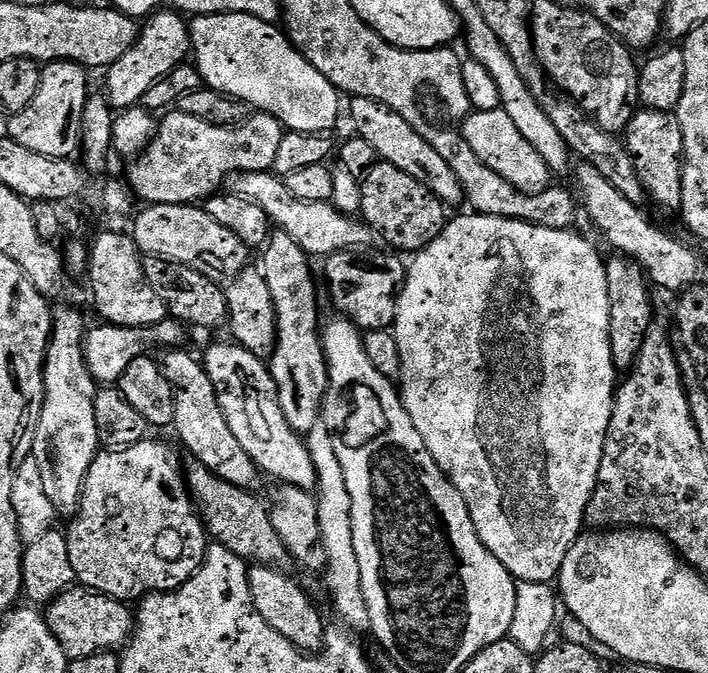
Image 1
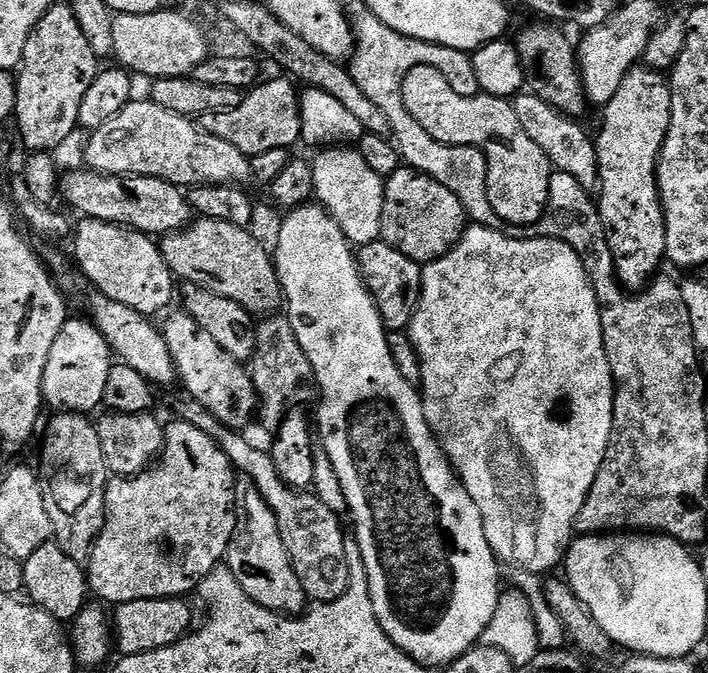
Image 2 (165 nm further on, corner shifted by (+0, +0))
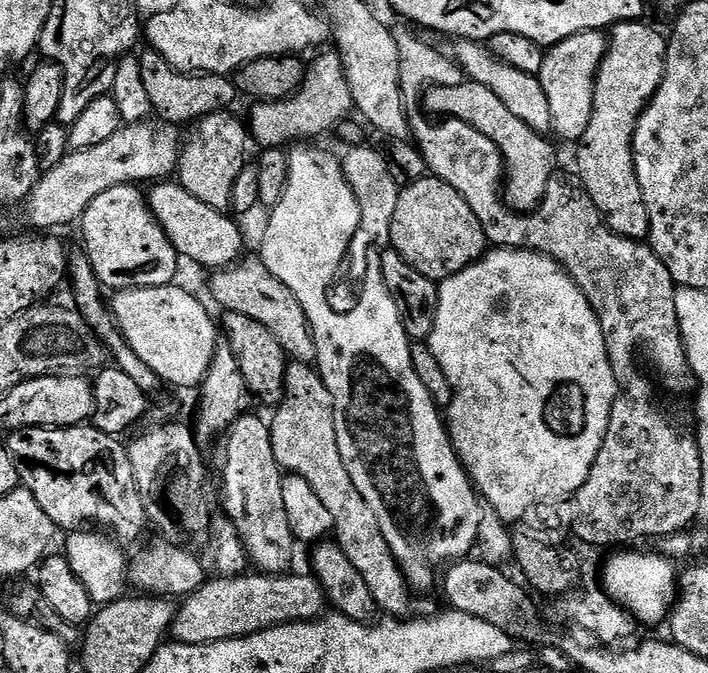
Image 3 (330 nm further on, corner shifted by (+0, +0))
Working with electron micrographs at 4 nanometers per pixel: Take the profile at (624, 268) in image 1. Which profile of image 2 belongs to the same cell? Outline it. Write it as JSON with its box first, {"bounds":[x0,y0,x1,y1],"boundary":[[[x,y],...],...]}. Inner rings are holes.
{"bounds":[594,66,672,294],"boundary":[[[636,66],[625,74],[617,93],[608,104],[603,105],[602,112],[604,125],[600,133],[594,136],[599,172],[598,207],[608,235],[608,245],[614,254],[620,287],[635,294],[652,283],[659,273],[656,271],[660,263],[666,260],[664,208],[660,205],[660,190],[656,186],[656,161],[660,158],[660,148],[670,130],[672,89],[669,81],[659,71],[653,71],[647,66]]]}

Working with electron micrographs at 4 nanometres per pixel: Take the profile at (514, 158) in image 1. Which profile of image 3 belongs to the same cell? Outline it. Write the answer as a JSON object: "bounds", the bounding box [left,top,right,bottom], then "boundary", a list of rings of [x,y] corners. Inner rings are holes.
{"bounds":[426,82,557,212],"boundary":[[[471,82],[458,86],[438,86],[431,89],[426,108],[429,113],[439,117],[461,120],[466,122],[466,126],[474,126],[478,134],[486,134],[486,138],[498,146],[506,169],[506,187],[502,195],[509,208],[517,212],[530,212],[544,201],[546,186],[550,186],[550,178],[557,171],[556,152],[548,138],[526,126],[522,118],[510,114],[506,102],[502,102],[498,94],[486,90],[486,86]]]}

